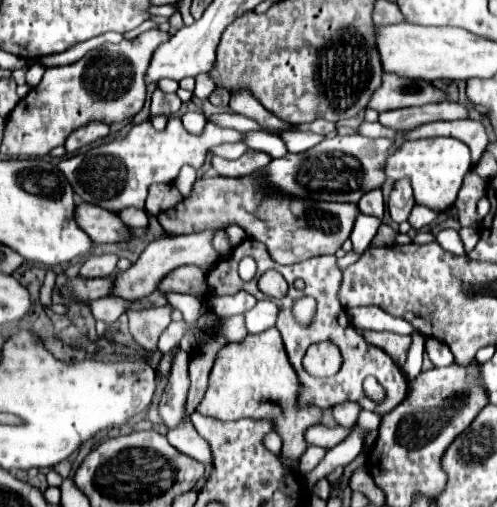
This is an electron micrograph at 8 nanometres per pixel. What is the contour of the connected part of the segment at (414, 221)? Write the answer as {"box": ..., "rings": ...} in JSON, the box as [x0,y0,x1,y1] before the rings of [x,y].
{"box":[408,205,438,229],"rings":[[[416,205],[416,207],[412,209],[412,213],[410,213],[408,221],[410,221],[412,229],[422,229],[422,227],[430,225],[436,217],[438,217],[438,213],[436,213],[436,211],[432,211],[432,209],[424,207],[424,205]]]}

